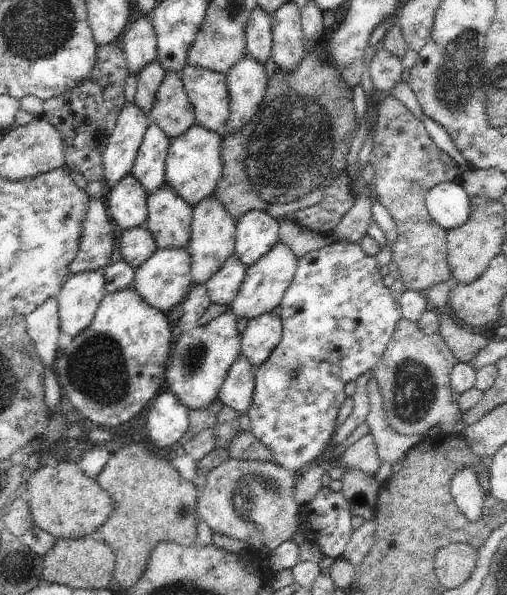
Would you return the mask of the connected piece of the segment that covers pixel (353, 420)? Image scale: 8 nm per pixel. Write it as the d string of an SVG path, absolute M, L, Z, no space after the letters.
M373 368L370 372L363 374L358 380L356 380L356 393L353 395L354 408L350 416L342 423L342 426L335 431L333 440L331 441L332 447L335 448L347 437L350 437L357 427L360 427L362 423L367 419L370 407L369 407L369 394L367 391L368 381L373 377Z

